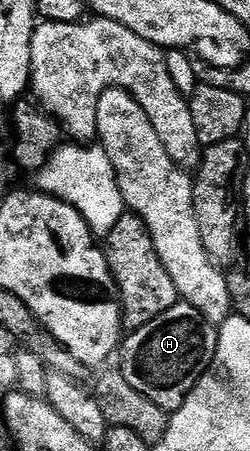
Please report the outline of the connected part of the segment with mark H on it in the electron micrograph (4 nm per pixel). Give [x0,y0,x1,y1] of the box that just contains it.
[118,302,218,414]

